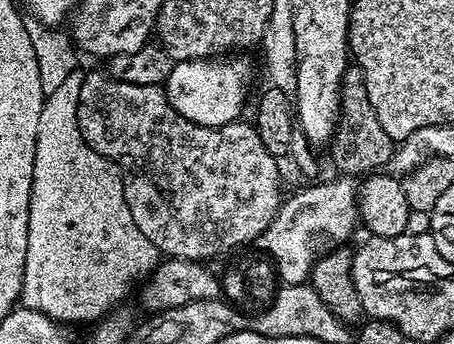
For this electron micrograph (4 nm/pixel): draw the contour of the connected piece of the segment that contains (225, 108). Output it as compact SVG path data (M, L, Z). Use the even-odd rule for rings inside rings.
M233 60L174 62L163 89L179 116L200 126L226 126L242 117L245 93L249 90L249 70Z

